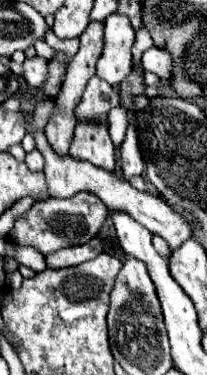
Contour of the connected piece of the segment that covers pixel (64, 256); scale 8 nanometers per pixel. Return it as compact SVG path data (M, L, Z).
M91 240L85 246L71 246L71 248L61 248L57 252L53 252L51 256L47 256L47 268L69 268L69 266L77 266L81 262L93 260L95 256L99 256L103 252L103 246L99 240Z

